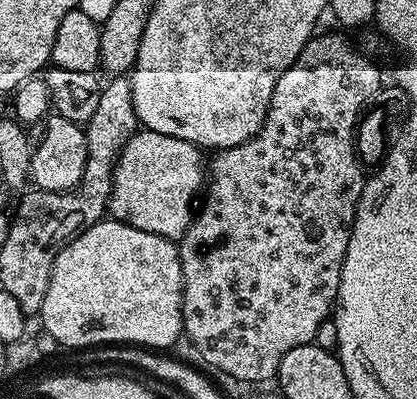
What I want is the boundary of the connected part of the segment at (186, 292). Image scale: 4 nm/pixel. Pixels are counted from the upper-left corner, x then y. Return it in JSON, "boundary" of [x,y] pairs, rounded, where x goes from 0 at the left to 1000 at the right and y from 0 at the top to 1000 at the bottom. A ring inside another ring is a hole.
{"boundary":[[[770,85],[743,98],[719,140],[710,140],[700,170],[691,170],[691,180],[681,180],[681,190],[662,201],[638,298],[614,341],[573,366],[525,376],[511,388],[506,406],[501,398],[499,464],[492,469],[489,494],[446,586],[424,609],[436,674],[436,835],[444,855],[451,852],[465,865],[468,882],[508,925],[525,927],[571,957],[638,957],[645,947],[650,955],[664,940],[671,902],[681,902],[688,882],[700,882],[700,872],[751,860],[758,822],[767,822],[767,812],[777,812],[794,794],[811,752],[839,569],[849,564],[849,536],[859,529],[859,504],[873,464],[873,426],[849,373],[849,328],[878,258],[918,223],[921,203],[916,206],[916,185],[906,178],[904,160],[892,148],[875,145],[825,88]]]}

